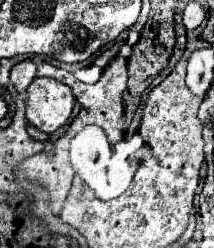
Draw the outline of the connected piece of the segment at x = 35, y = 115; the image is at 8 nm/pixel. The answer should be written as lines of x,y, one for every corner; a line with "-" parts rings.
36,77
26,89
26,119
44,133
54,133
72,115
76,97
56,79

